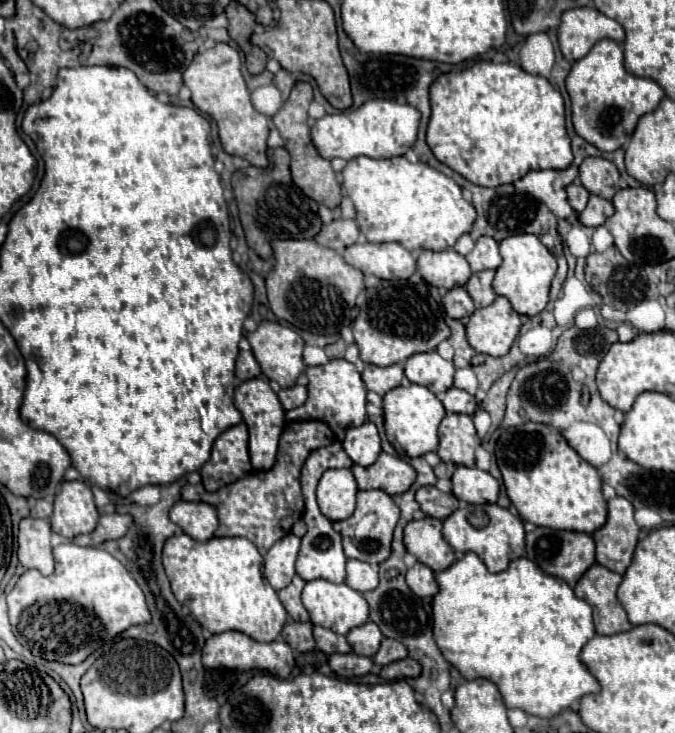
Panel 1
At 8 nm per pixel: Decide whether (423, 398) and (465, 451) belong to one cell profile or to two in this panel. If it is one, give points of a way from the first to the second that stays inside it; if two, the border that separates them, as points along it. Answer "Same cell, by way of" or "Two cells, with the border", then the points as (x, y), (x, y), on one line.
Two cells, with the border (436, 452), (439, 446), (439, 425), (441, 424), (441, 421), (443, 421), (443, 419), (446, 417), (447, 413)

